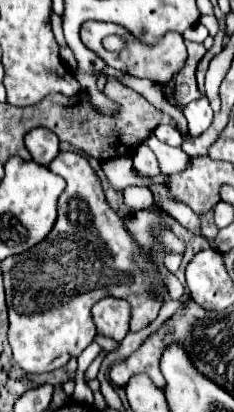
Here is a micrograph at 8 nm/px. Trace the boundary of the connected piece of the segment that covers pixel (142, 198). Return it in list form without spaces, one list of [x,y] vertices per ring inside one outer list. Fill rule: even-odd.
[[[128,186],[128,188],[124,188],[124,206],[130,212],[146,210],[152,204],[154,204],[154,196],[152,196],[150,188],[146,188],[146,186]]]

